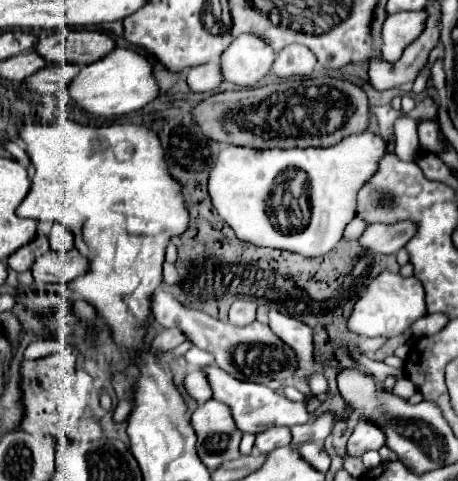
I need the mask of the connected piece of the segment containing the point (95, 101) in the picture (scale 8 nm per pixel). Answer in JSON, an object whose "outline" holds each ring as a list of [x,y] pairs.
{"outline":[[[116,48],[104,60],[84,66],[80,70],[80,76],[76,76],[76,82],[68,86],[68,94],[84,110],[96,116],[128,114],[144,108],[148,102],[152,102],[160,94],[160,86],[152,70],[154,70],[154,64],[150,56],[132,48]]]}

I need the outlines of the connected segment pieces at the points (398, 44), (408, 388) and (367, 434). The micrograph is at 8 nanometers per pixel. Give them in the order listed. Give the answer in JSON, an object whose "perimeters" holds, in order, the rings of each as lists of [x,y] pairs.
{"perimeters":[[[[398,12],[390,14],[382,24],[382,46],[380,46],[380,58],[388,64],[394,64],[400,60],[404,48],[408,42],[414,40],[414,36],[420,36],[420,28],[424,28],[424,16],[426,12]]],[[[402,377],[398,379],[393,388],[394,394],[404,399],[410,398],[416,391],[416,387],[413,385],[408,377]]],[[[360,420],[348,440],[348,456],[362,456],[368,450],[380,450],[382,446],[384,434],[380,434],[380,428],[364,424],[364,420]]]]}

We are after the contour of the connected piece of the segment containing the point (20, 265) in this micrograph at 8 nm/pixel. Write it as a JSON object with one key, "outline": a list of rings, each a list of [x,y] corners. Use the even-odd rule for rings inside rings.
{"outline":[[[40,234],[40,236],[36,236],[36,240],[32,240],[32,244],[26,244],[24,248],[20,248],[20,252],[14,252],[8,258],[8,266],[14,272],[26,272],[32,268],[34,260],[40,258],[42,254],[46,254],[48,250],[50,250],[50,242]]]}

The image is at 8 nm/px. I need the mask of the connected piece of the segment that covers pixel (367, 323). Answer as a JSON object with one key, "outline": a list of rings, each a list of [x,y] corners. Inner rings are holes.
{"outline":[[[380,272],[364,290],[364,294],[354,304],[350,318],[348,318],[348,330],[362,336],[362,338],[394,338],[410,330],[410,326],[426,314],[426,292],[422,282],[416,276],[404,278],[396,272]]]}

